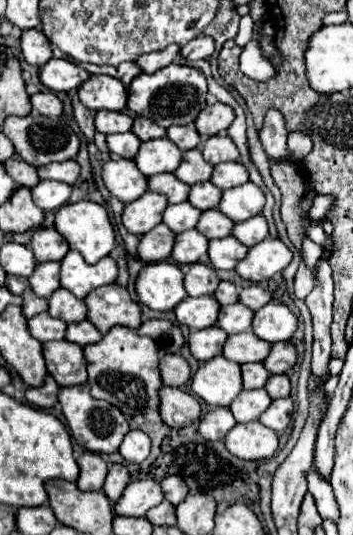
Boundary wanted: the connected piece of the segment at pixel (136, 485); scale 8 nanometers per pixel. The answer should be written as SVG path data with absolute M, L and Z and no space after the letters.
M134 480L130 482L118 502L114 502L114 510L118 516L146 516L146 512L162 502L162 490L154 480Z

